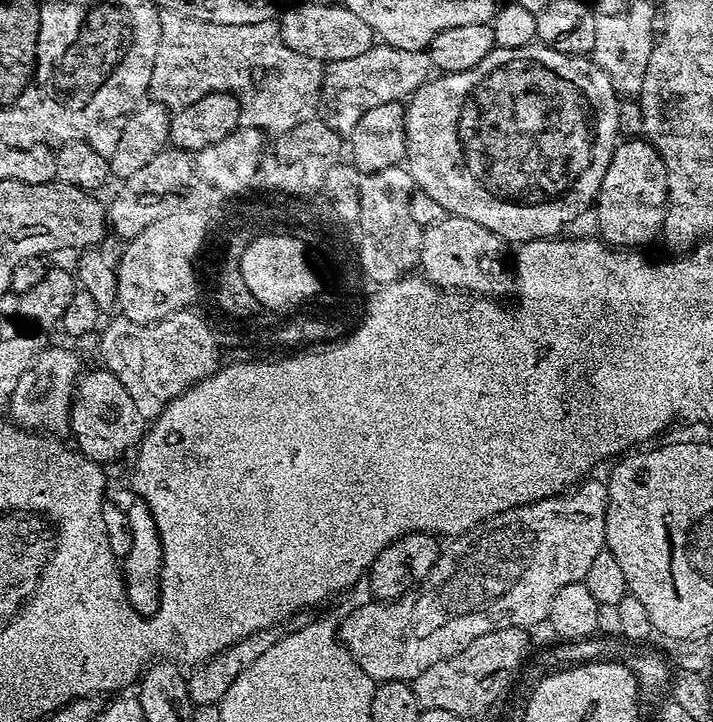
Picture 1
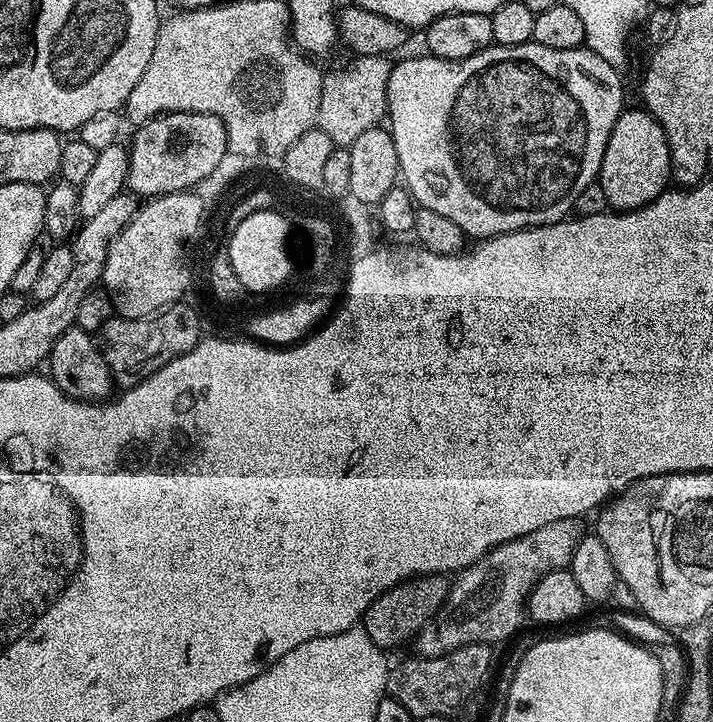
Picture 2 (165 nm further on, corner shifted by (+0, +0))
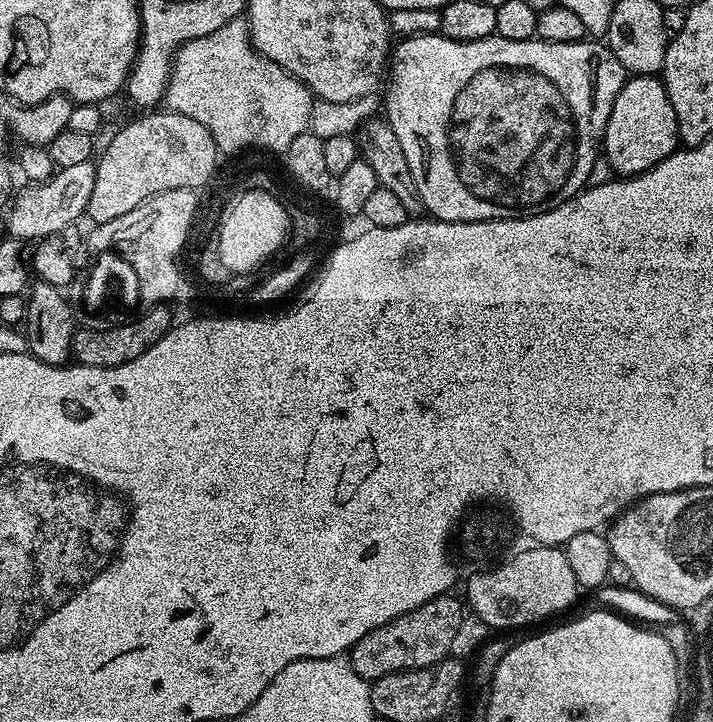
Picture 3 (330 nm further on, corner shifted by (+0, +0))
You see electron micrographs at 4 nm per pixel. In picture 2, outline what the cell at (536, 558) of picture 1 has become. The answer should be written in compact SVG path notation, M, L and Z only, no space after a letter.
M559 520L550 526L542 526L542 530L534 530L522 538L514 538L510 542L495 544L478 562L455 573L448 589L448 597L444 599L444 607L440 609L433 623L429 624L414 641L421 657L441 656L447 652L458 650L471 644L487 644L496 646L499 640L511 641L521 631L526 620L526 605L532 588L548 572L564 570L571 565L574 546L578 546L582 535L581 521Z

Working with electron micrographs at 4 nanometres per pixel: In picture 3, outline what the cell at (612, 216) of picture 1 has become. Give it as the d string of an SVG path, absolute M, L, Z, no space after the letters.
M629 75L625 79L622 90L618 90L618 98L614 98L614 106L610 110L610 118L604 127L602 141L602 156L608 159L608 164L613 168L615 175L620 178L640 176L649 172L658 162L677 151L680 144L680 131L678 118L674 114L674 106L670 106L670 98L664 89L663 79L659 75Z

